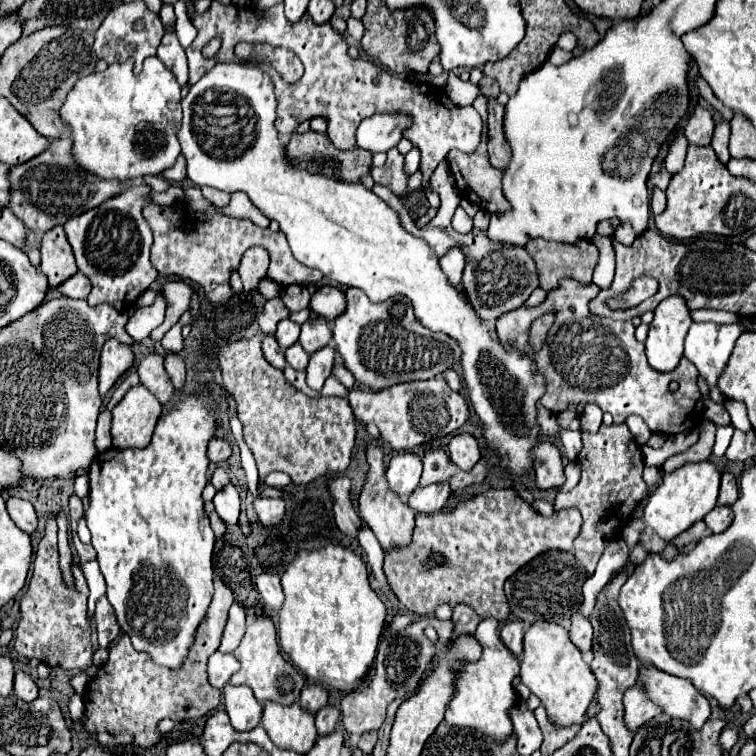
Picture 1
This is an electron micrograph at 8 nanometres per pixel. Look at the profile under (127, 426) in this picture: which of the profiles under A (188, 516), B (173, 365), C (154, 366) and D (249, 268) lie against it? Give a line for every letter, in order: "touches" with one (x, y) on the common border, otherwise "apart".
A: touches (141, 447)
B: apart
C: touches (151, 393)
D: apart

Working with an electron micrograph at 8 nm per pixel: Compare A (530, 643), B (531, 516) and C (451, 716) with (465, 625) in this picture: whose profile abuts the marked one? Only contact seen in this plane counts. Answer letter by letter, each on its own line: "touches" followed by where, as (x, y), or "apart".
A: apart
B: touches (471, 608)
C: touches (477, 625)

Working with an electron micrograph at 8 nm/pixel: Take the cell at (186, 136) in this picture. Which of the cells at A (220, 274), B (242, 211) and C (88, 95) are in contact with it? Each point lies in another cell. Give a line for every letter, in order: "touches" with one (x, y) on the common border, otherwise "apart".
A: touches (298, 259)
B: touches (252, 202)
C: touches (180, 127)

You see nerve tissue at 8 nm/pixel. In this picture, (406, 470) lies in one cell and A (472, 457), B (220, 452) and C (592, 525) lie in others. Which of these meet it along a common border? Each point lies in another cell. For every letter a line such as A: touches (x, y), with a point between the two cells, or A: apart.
A: apart
B: apart
C: apart

